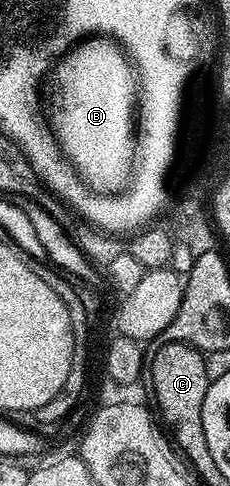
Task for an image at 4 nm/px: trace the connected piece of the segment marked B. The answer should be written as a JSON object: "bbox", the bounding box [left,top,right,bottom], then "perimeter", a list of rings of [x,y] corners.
{"bbox":[47,42,139,194],"perimeter":[[[89,42],[89,46],[81,46],[65,66],[61,66],[61,74],[57,74],[57,98],[53,102],[53,110],[47,116],[51,123],[51,129],[57,135],[57,143],[61,146],[61,153],[65,155],[81,181],[89,187],[90,190],[96,190],[98,194],[115,194],[125,189],[131,178],[131,171],[135,166],[135,111],[139,106],[139,79],[135,73],[135,67],[127,57],[125,52],[119,52],[114,45],[108,42]]]}

